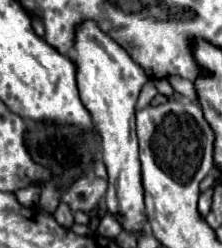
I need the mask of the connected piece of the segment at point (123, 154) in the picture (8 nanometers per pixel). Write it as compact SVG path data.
M87 19L83 23L77 23L75 27L75 57L73 63L77 67L77 85L79 85L79 95L85 105L85 109L93 117L93 125L101 137L101 147L103 147L103 163L107 167L109 175L109 191L105 195L105 205L111 213L115 213L121 221L121 225L129 231L139 231L143 217L145 217L145 205L143 205L143 185L141 185L141 167L139 167L139 157L137 157L137 135L135 135L135 103L139 97L139 91L145 83L151 81L147 71L139 63L131 59L131 55L115 41L111 39L105 31L99 29L99 25L93 19Z

